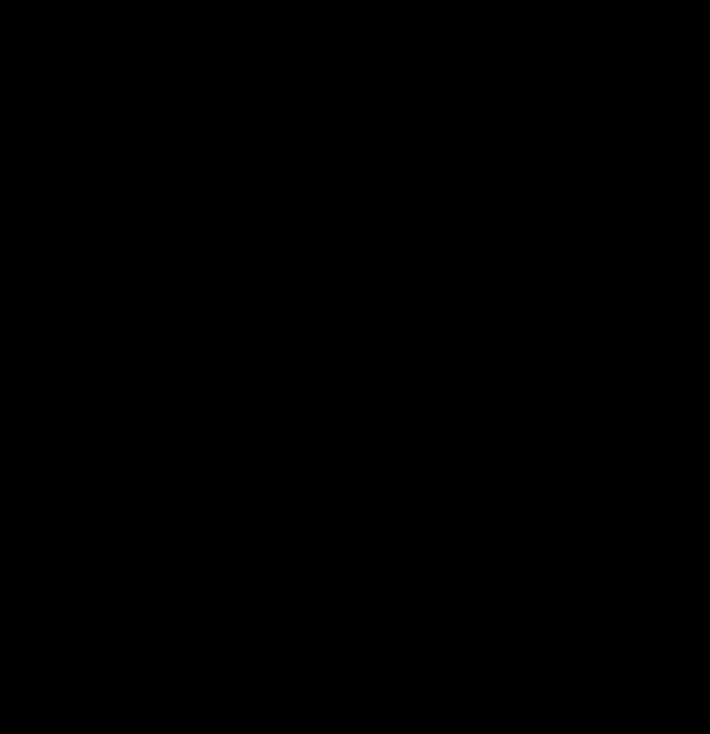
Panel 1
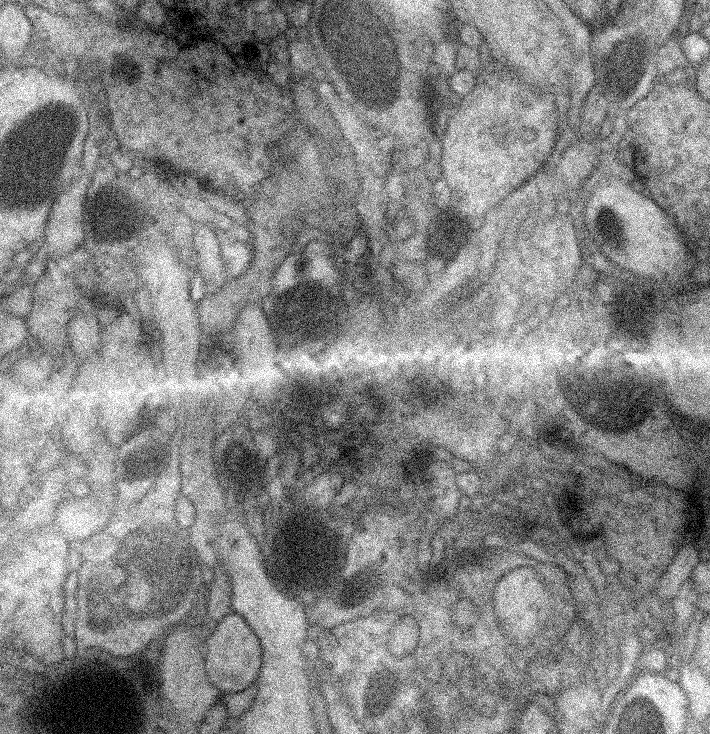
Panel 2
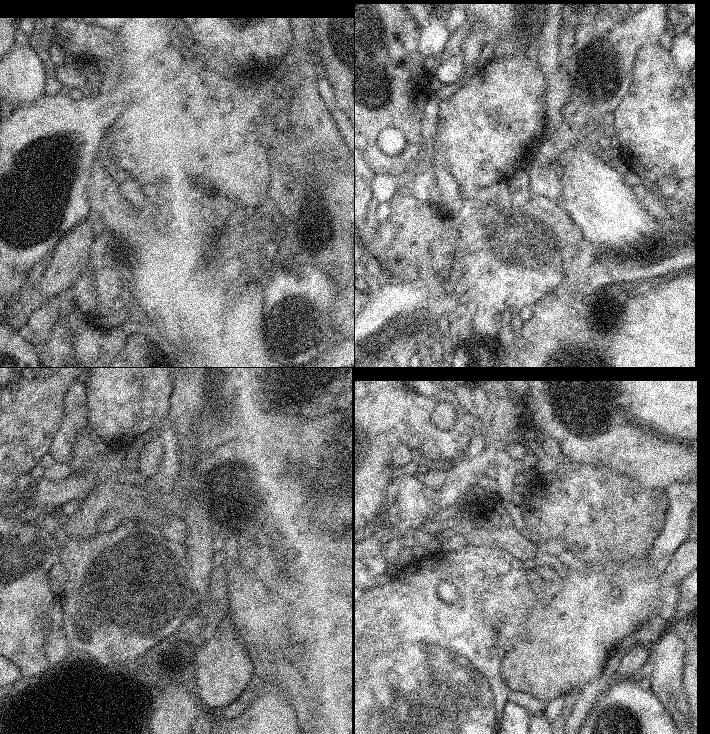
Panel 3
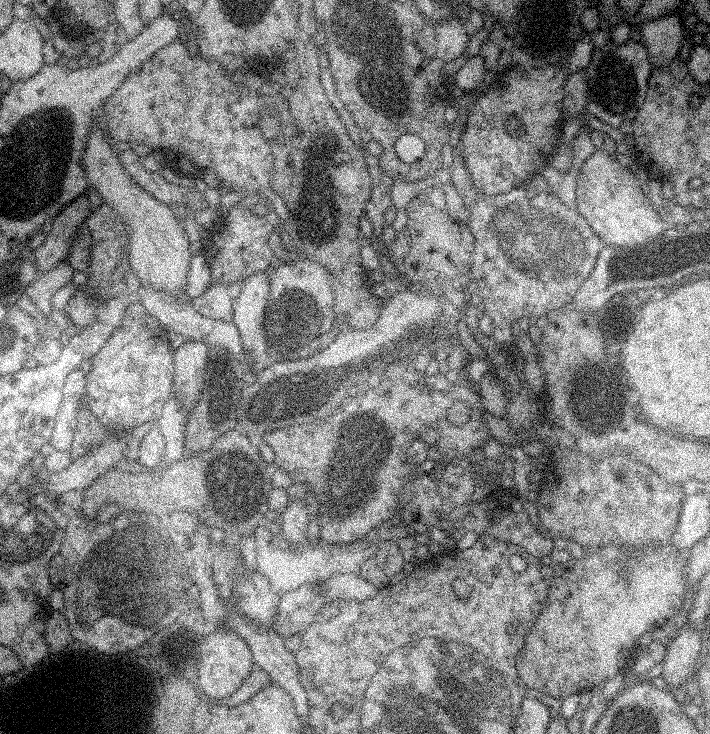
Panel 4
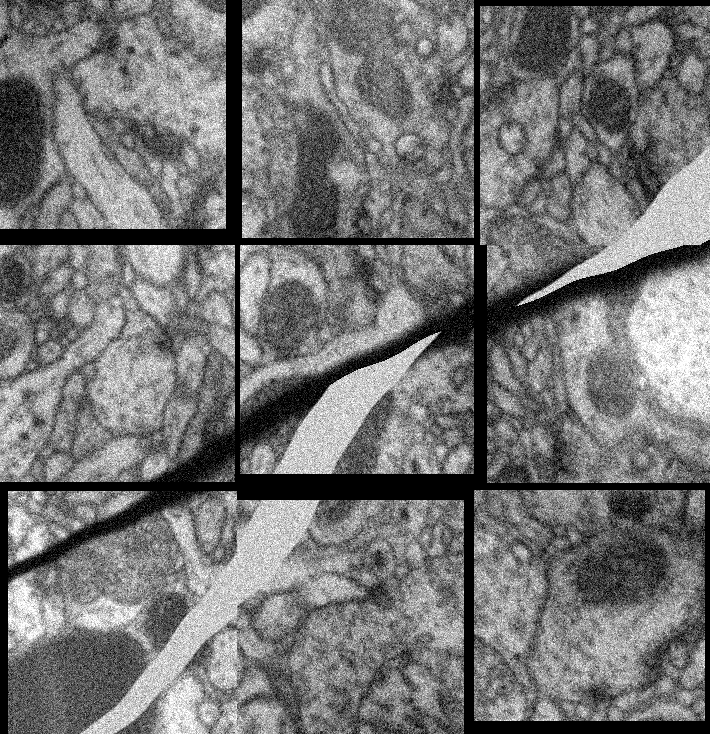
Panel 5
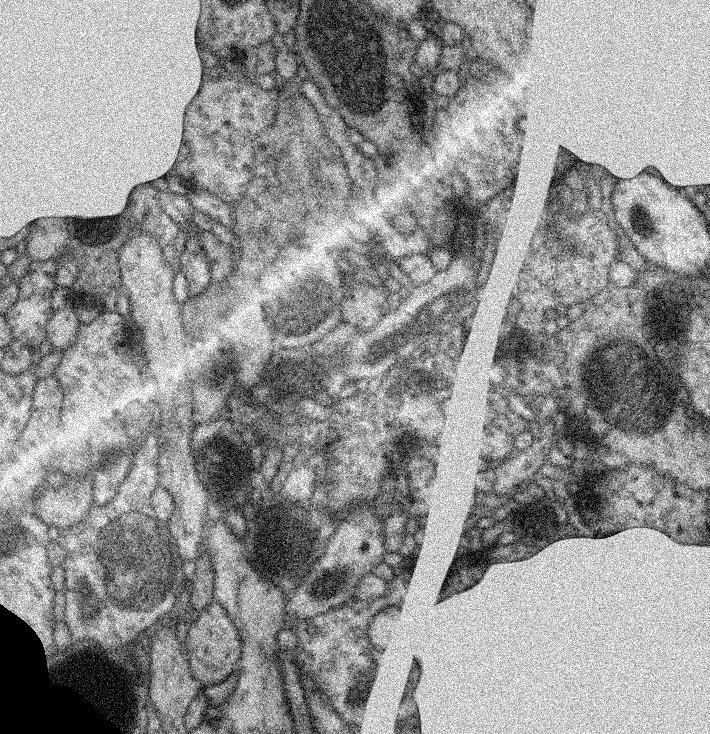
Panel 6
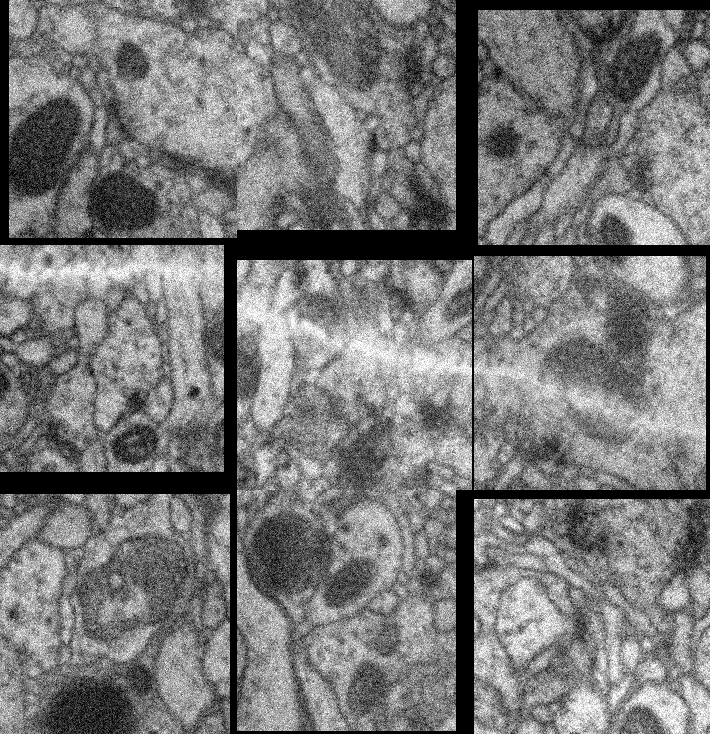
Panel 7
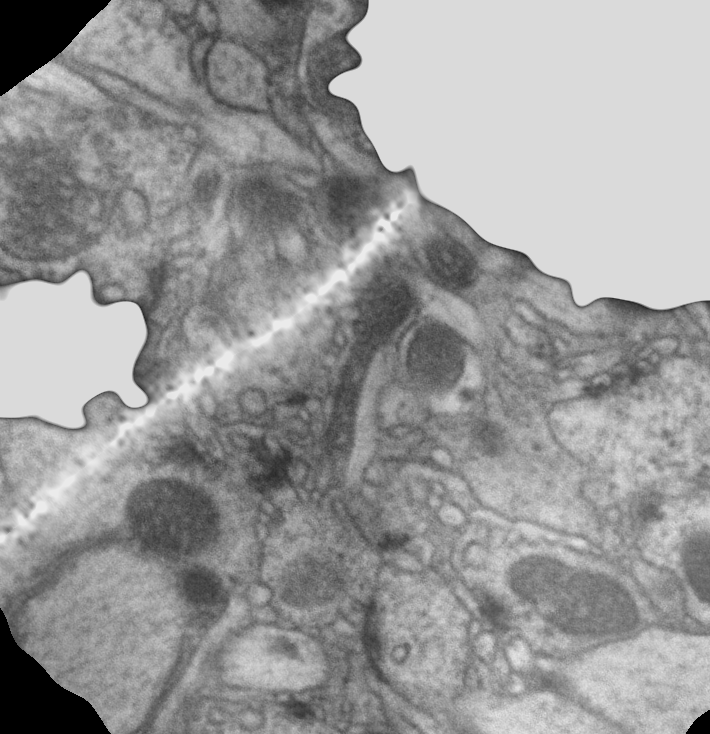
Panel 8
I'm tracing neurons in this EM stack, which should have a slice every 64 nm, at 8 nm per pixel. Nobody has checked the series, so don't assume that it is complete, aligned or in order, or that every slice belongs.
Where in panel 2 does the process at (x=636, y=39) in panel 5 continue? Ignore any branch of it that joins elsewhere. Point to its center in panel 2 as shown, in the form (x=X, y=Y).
(x=670, y=5)

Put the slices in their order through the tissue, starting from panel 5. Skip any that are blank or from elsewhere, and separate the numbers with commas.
5, 4, 3, 8, 6, 2, 7

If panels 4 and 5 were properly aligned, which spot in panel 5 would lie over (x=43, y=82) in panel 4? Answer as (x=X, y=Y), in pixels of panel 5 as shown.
(x=11, y=49)

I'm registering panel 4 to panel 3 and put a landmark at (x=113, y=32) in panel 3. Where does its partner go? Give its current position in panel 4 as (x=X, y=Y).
(x=110, y=4)

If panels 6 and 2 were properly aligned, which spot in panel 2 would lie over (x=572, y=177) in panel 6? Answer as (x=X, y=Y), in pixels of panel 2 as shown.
(x=540, y=179)

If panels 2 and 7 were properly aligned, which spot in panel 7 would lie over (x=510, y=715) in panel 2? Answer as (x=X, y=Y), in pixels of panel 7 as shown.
(x=511, y=726)

